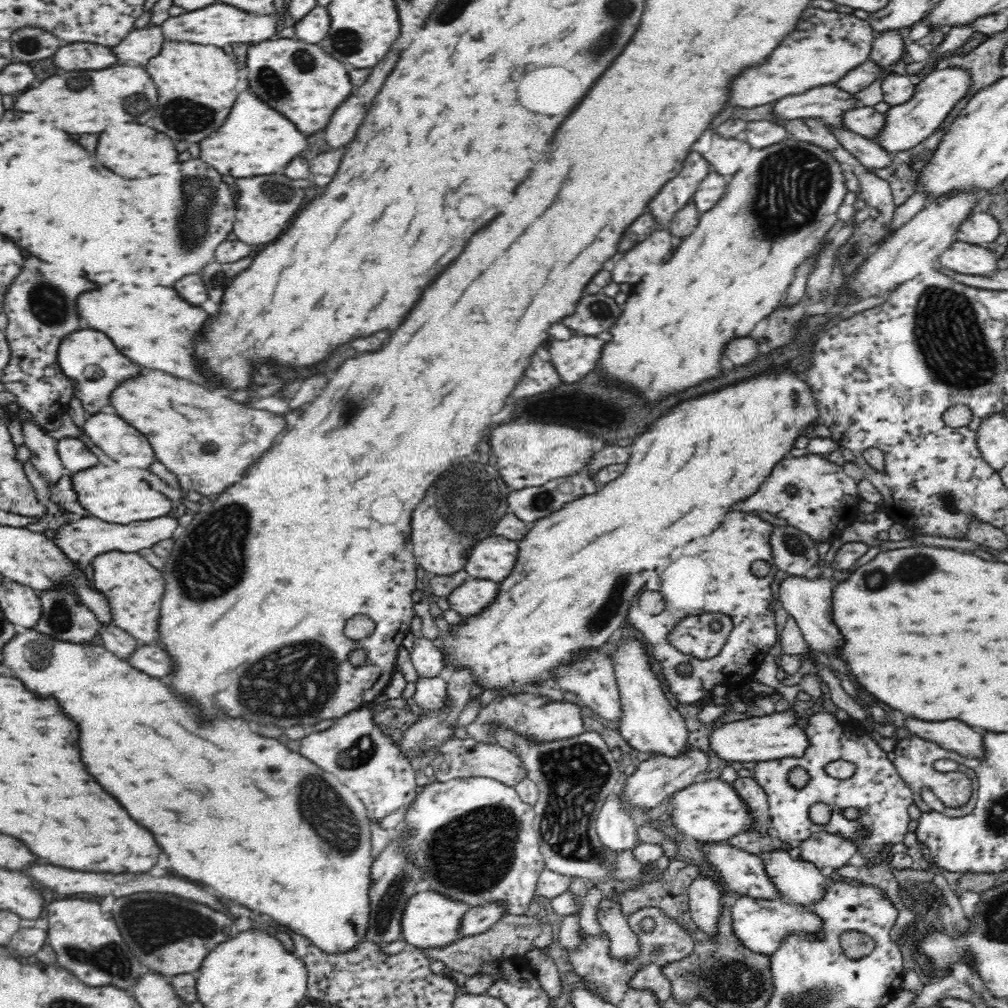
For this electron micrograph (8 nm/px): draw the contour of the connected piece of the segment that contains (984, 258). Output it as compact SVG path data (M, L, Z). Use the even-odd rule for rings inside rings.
M954 241L940 254L939 266L950 268L955 277L966 279L971 274L983 275L996 270L996 258L983 245Z

